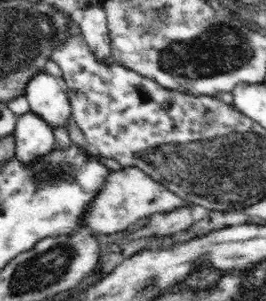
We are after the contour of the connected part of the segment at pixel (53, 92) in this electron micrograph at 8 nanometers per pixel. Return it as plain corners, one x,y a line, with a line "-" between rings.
46,72
34,75
27,86
25,98
29,101
31,111
53,129
68,125
72,110
67,86
62,78

